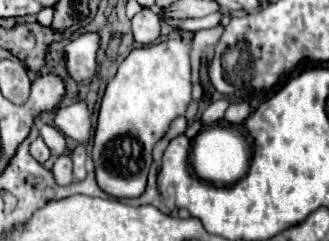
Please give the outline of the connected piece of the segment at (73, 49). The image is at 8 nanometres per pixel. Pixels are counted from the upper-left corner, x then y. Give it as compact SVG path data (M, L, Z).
M98 34L74 36L66 44L66 68L74 80L82 82L82 80L94 76L98 44L100 44Z

